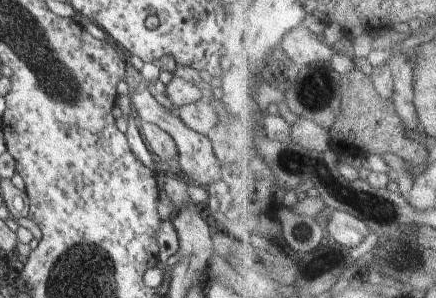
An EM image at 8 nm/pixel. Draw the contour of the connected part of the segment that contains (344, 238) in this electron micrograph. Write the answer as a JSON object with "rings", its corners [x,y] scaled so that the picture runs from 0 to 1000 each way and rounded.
{"rings":[[[789,708],[764,711],[755,772],[780,819],[803,829],[830,822],[856,779],[833,735]]]}

